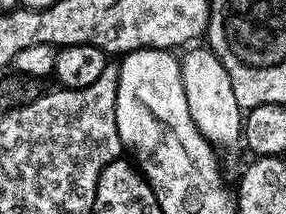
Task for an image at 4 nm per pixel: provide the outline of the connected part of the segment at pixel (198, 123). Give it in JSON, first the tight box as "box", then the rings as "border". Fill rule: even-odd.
{"box":[180,47,244,147],"border":[[[202,47],[202,49],[191,48],[189,51],[191,53],[181,54],[180,57],[180,68],[182,70],[182,86],[184,87],[184,95],[186,96],[186,102],[188,103],[188,111],[190,112],[190,118],[192,123],[198,128],[199,132],[202,133],[203,137],[209,142],[211,146],[217,147],[216,145],[230,145],[235,140],[236,142],[242,136],[242,119],[244,116],[244,111],[236,103],[236,94],[232,92],[232,79],[228,79],[228,71],[224,71],[224,65],[220,63],[220,59],[211,51],[208,47]]]}

